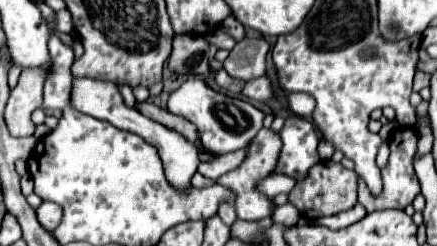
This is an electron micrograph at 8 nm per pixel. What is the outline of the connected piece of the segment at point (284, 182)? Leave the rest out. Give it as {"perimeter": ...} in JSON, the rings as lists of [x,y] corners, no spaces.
{"perimeter":[[[272,174],[268,176],[262,184],[260,184],[260,192],[264,192],[268,198],[274,198],[278,194],[288,194],[292,190],[292,186],[296,186],[296,180],[286,176],[286,174]]]}

